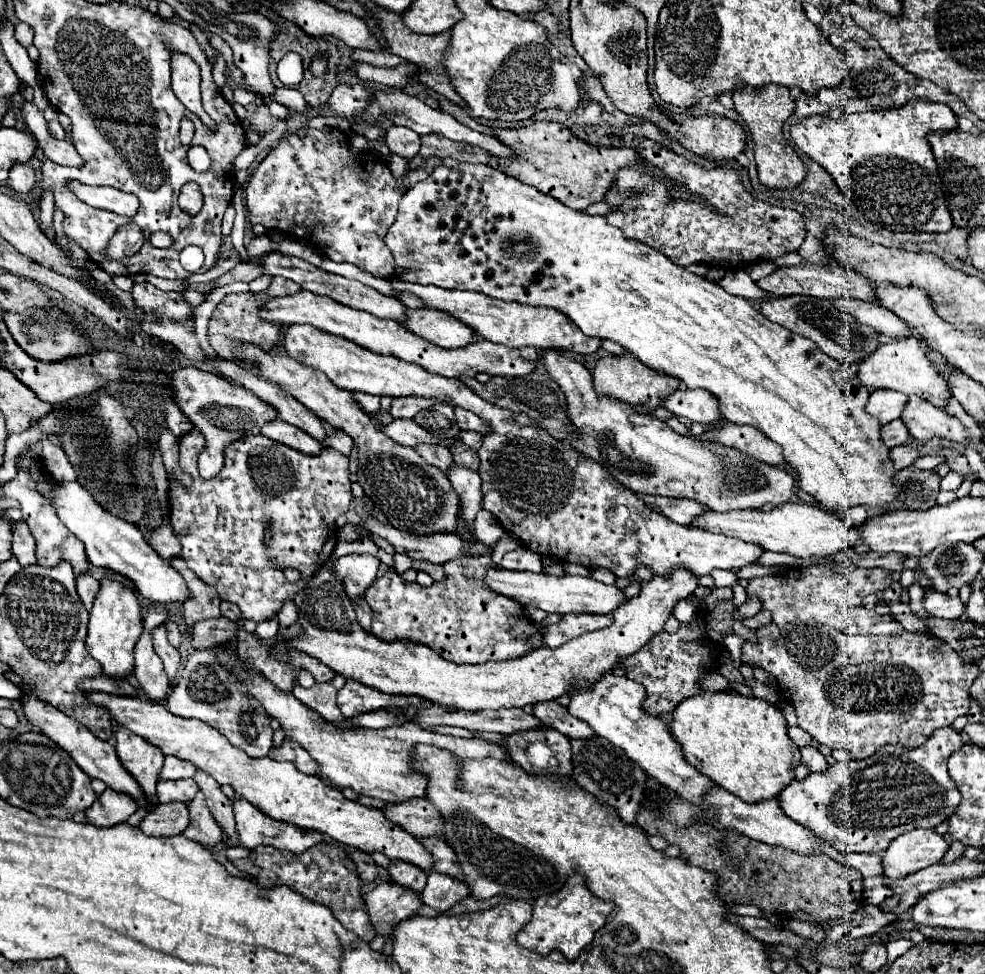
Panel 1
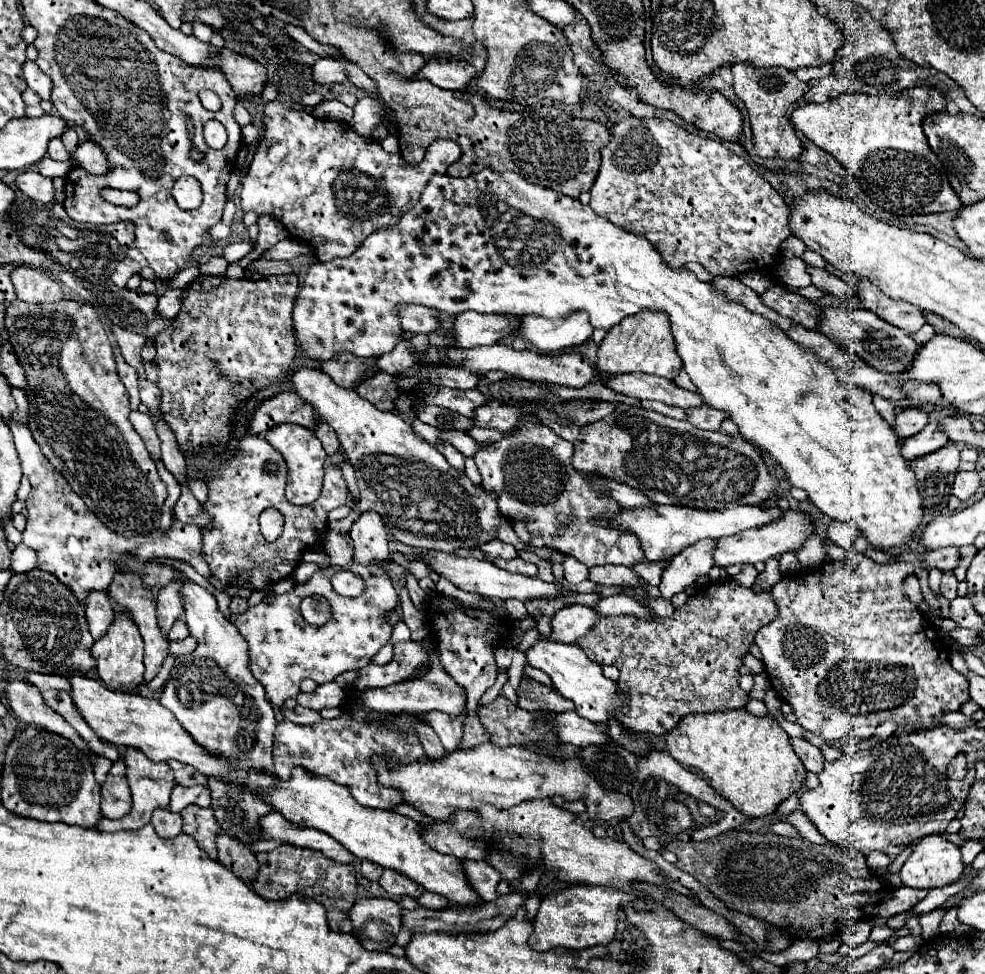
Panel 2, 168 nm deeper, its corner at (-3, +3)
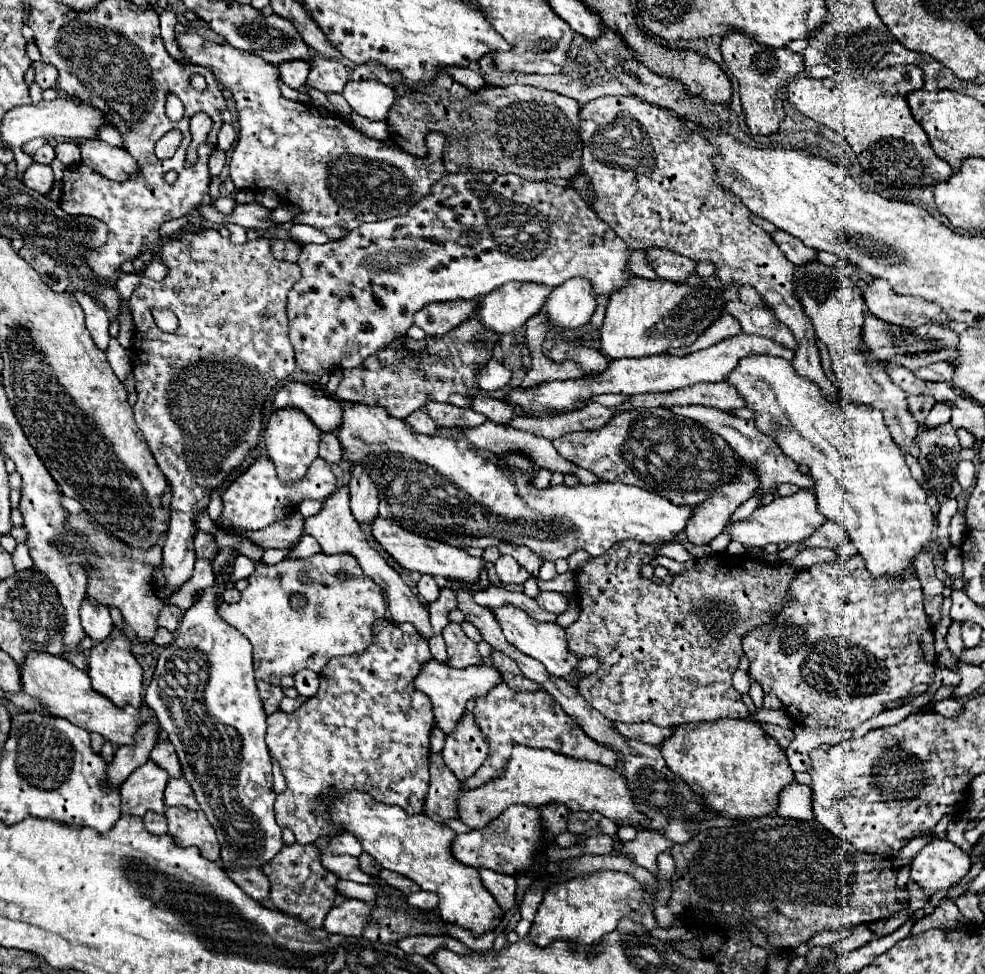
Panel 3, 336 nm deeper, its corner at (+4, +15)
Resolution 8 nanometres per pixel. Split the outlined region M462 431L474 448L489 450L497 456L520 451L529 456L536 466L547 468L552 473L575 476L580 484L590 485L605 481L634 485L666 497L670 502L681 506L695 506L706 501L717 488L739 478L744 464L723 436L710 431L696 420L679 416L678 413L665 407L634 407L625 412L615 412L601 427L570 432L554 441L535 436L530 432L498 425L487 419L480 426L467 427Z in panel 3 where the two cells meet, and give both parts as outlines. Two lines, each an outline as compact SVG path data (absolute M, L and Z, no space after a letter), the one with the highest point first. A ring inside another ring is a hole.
M634 407L625 412L615 412L603 426L570 432L552 441L552 444L564 458L578 464L578 467L591 470L600 481L645 488L681 506L695 506L706 501L717 488L739 478L744 464L723 436L665 407Z
M487 419L483 424L480 424L480 426L467 427L462 429L462 431L466 440L469 441L474 448L489 450L489 452L493 452L493 454L497 454L497 456L503 456L507 452L520 451L529 456L536 466L547 468L552 473L559 472L564 476L566 476L566 474L575 476L578 478L578 483L580 484L590 485L596 484L596 482L601 482L598 476L595 476L594 472L586 468L578 467L578 464L570 462L570 460L567 460L567 458L564 458L564 456L558 453L551 440L535 436L530 432L505 427L504 425L498 425Z

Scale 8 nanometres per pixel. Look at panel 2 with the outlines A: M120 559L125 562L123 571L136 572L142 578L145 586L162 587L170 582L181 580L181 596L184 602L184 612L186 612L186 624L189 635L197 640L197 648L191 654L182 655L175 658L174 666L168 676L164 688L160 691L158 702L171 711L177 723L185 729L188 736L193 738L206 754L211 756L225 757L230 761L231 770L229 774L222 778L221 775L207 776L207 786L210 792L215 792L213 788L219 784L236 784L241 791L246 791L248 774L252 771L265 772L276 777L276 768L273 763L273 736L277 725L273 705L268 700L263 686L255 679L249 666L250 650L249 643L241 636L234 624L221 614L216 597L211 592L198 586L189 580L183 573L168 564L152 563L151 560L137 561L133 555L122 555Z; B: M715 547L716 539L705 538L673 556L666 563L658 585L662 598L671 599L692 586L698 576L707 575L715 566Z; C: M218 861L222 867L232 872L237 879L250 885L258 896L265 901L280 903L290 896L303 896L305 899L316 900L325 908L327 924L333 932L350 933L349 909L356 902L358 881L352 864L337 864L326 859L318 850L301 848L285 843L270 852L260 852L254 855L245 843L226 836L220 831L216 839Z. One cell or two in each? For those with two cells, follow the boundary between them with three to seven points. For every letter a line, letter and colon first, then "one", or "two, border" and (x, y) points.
A: one
B: one
C: two, border (256, 855), (255, 858), (258, 864), (257, 875), (250, 885)

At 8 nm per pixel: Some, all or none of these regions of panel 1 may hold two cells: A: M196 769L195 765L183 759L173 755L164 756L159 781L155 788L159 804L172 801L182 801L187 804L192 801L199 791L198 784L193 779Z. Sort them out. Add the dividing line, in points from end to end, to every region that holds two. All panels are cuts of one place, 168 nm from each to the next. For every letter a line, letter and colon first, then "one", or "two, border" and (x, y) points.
A: two, border (192, 778), (175, 778), (159, 780)

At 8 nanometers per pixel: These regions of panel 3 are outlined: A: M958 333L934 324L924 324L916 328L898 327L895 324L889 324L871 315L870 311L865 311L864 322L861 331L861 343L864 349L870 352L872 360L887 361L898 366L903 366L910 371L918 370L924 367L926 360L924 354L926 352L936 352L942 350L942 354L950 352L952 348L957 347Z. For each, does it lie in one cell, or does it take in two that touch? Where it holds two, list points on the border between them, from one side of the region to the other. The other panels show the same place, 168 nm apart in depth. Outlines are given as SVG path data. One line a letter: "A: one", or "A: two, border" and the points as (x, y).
A: one

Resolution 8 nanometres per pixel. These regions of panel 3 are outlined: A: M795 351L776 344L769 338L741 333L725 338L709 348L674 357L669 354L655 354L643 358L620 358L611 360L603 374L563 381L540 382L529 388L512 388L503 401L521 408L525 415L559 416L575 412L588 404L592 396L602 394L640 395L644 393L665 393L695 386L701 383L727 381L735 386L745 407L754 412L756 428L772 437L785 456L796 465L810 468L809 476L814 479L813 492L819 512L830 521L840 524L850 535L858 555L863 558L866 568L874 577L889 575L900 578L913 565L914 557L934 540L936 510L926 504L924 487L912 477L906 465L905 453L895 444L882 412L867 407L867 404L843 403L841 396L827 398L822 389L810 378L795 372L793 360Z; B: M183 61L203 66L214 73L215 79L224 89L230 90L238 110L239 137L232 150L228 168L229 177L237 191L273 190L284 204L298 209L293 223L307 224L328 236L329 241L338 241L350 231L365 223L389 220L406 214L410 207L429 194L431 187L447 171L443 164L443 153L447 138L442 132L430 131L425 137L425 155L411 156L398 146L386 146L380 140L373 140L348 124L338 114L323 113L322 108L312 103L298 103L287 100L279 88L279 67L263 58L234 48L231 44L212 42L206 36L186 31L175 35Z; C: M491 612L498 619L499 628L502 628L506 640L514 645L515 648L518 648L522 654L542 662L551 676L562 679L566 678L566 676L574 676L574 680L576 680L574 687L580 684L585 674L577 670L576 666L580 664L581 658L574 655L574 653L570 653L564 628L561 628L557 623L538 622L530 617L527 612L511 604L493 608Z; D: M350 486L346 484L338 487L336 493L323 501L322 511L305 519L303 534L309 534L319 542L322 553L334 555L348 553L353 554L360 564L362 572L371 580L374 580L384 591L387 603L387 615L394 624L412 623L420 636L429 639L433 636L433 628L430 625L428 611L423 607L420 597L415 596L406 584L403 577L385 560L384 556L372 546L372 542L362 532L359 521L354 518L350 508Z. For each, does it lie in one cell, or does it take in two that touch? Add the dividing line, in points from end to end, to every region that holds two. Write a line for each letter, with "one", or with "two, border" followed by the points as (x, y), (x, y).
A: two, border (790, 361), (779, 355), (746, 355), (736, 364), (725, 378), (726, 380)
B: one
C: one
D: one

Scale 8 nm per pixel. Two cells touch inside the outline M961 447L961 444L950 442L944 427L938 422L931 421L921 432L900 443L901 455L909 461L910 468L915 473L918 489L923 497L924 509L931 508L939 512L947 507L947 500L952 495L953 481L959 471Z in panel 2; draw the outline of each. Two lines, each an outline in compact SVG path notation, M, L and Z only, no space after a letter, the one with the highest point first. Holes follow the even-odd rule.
M929 421L921 432L900 443L900 451L903 458L910 462L917 457L931 454L948 443L950 443L950 440L944 427L941 427L938 422Z
M948 443L939 450L911 460L924 509L941 511L948 505L952 485L959 471L961 444Z

